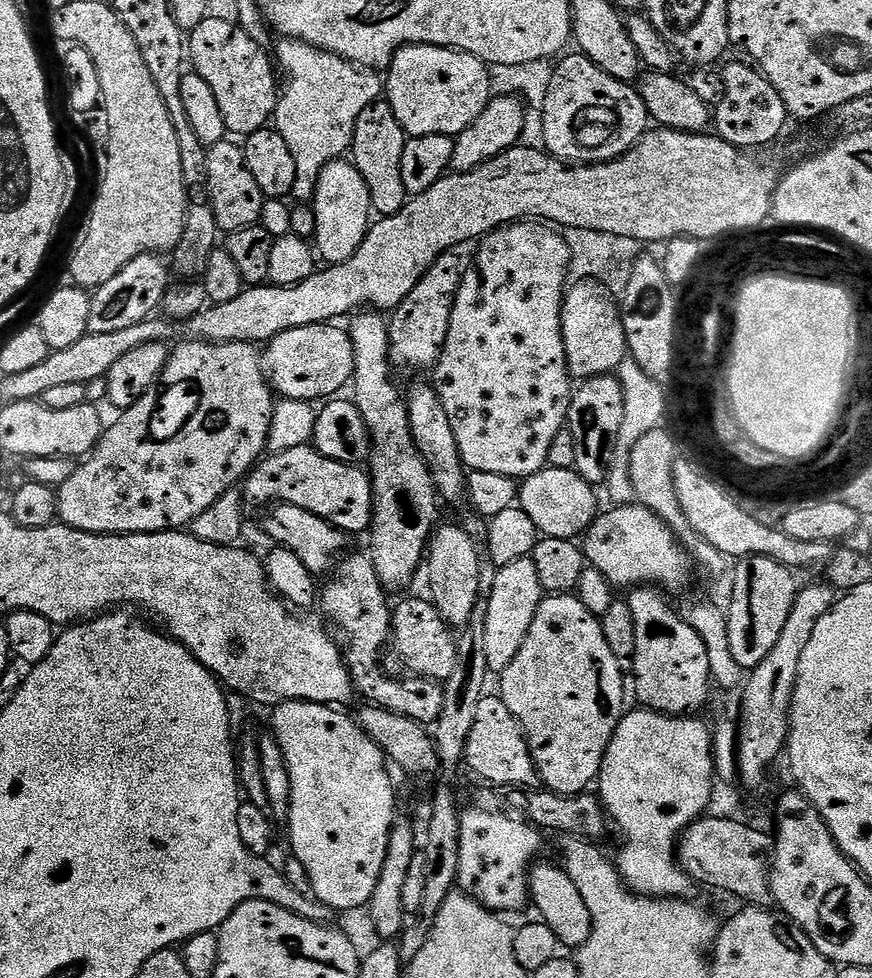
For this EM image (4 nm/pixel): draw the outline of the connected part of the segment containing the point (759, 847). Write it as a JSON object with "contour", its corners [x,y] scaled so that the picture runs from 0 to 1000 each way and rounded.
{"contour":[[[811,832],[791,844],[778,860],[778,875],[789,897],[799,905],[808,904],[812,908],[822,908],[826,912],[836,912],[839,916],[853,920],[858,926],[876,926],[885,920],[885,870],[888,859],[884,854],[861,847],[861,842],[851,842],[833,836],[817,836]]]}

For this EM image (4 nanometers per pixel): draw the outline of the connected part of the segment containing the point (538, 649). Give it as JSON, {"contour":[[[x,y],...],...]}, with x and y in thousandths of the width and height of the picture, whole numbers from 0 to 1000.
{"contour":[[[658,607],[625,608],[617,628],[612,628],[608,648],[603,648],[603,656],[599,656],[599,665],[594,665],[594,673],[589,673],[572,692],[571,711],[596,739],[619,792],[619,802],[627,809],[663,814],[685,801],[700,755],[704,755],[704,746],[718,727],[716,691],[717,684],[711,682],[709,673],[704,673],[695,657],[695,648],[690,648],[688,631],[677,628]]]}

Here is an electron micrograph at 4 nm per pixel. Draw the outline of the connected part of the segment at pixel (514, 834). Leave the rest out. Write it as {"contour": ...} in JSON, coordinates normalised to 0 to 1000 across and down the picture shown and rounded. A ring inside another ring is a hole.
{"contour":[[[542,824],[529,833],[523,903],[526,911],[542,916],[555,928],[570,935],[584,935],[607,923],[606,897],[616,878],[614,875],[619,871],[620,852],[600,837],[586,838],[573,832]]]}

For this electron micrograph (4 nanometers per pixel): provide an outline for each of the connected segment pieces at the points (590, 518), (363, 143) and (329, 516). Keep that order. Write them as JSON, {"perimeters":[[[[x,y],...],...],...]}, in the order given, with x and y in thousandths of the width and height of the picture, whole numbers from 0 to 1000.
{"perimeters":[[[[625,478],[597,494],[594,515],[611,531],[623,549],[658,552],[666,549],[687,527],[688,517],[682,503],[682,498],[666,489],[659,480]]],[[[444,101],[430,102],[424,108],[420,108],[420,112],[415,112],[415,117],[411,117],[411,129],[406,129],[401,164],[419,183],[427,208],[425,216],[432,222],[439,223],[456,219],[456,215],[461,215],[470,203],[466,190],[461,190],[461,153],[468,145],[469,140],[464,139],[456,121],[452,121],[452,112],[446,108]]],[[[358,455],[308,463],[295,471],[278,495],[279,512],[287,518],[333,515],[376,532],[396,546],[417,545],[425,539],[428,499],[425,486],[412,475],[384,472]]]]}

